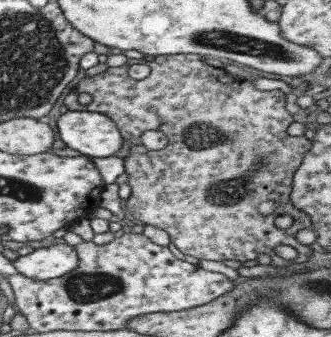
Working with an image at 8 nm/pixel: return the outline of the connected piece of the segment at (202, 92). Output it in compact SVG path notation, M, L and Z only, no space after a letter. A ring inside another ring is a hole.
M177 54L155 56L153 61L145 61L145 64L151 68L151 74L143 81L135 81L128 75L128 65L137 64L141 61L137 59L129 59L123 67L111 67L104 73L95 75L94 77L85 77L77 86L77 88L70 92L64 99L64 104L71 111L90 111L101 112L105 114L117 124L126 148L121 156L124 159L125 172L129 174L128 185L130 185L132 193L128 199L123 202L127 214L133 215L135 218L147 225L154 225L167 231L170 236L170 242L185 255L192 255L197 259L208 259L209 261L251 261L259 257L259 253L267 253L271 258L271 265L275 267L283 267L291 265L292 263L301 263L307 261L313 253L309 246L303 245L297 240L298 231L301 229L312 228L311 217L294 207L291 203L290 192L292 191L292 179L297 168L301 165L305 154L311 149L312 141L306 136L290 136L287 132L287 127L293 123L293 114L285 108L286 94L281 90L261 91L255 88L252 83L254 77L247 79L236 77L235 75L227 74L222 64L213 61L204 60L199 55L195 54ZM80 93L89 93L92 96L92 102L88 105L82 105L78 102L77 97ZM148 129L155 129L155 131L163 131L168 138L166 147L160 150L149 150L141 143L141 135ZM281 187L281 193L285 193L285 207L277 207L272 215L261 215L258 213L257 206L263 201L269 201L269 193L275 193ZM280 215L290 215L293 218L293 224L287 229L280 229L275 226L275 219ZM277 245L291 245L293 249L298 251L296 259L289 260L281 258L275 254L275 247Z

